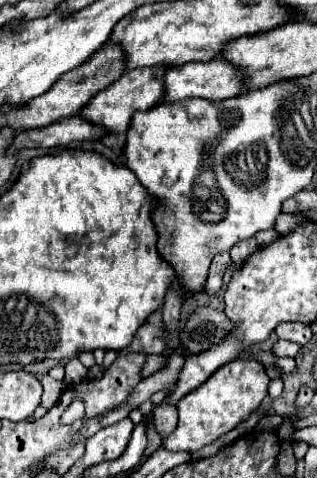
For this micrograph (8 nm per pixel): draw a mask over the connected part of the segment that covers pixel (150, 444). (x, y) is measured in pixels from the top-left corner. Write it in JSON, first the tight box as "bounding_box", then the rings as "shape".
{"bounding_box":[142,421,161,461],"shape":[[[147,421],[147,423],[149,423],[149,427],[147,427],[147,447],[145,447],[142,461],[153,453],[153,449],[159,449],[159,447],[161,447],[161,435],[155,431],[153,421]]]}

